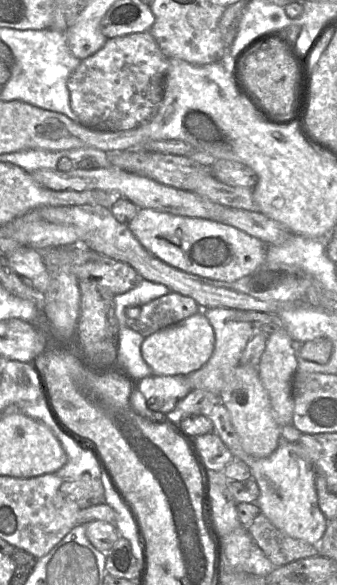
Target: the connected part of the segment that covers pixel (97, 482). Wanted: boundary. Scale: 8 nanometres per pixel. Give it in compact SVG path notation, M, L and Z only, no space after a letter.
M81 478L74 481L64 481L60 491L75 501L80 509L105 503L104 487L101 479Z

